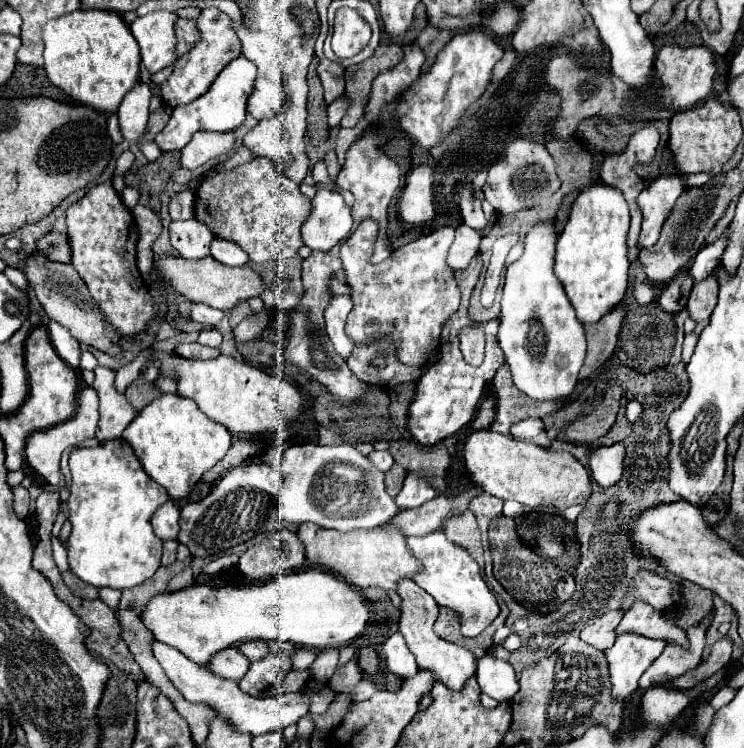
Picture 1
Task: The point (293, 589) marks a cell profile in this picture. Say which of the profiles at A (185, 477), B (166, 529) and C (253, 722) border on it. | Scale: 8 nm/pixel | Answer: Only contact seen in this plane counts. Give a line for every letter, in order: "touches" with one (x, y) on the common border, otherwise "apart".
A: apart
B: apart
C: touches (180, 651)

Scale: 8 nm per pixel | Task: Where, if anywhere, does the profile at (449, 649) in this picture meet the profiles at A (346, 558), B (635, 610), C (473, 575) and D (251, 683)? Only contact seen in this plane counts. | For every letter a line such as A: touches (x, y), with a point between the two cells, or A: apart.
A: touches (399, 578)
B: apart
C: touches (425, 591)
D: apart

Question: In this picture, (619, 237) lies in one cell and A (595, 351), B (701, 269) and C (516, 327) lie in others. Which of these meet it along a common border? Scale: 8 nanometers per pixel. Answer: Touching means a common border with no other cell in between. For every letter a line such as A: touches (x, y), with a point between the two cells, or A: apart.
A: touches (601, 316)
B: apart
C: touches (562, 284)

